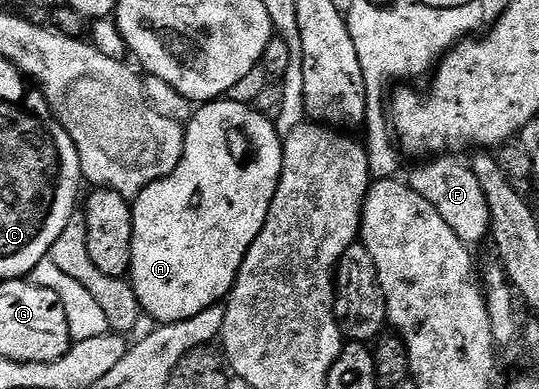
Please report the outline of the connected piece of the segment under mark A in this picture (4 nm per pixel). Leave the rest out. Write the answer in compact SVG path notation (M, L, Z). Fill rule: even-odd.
M215 100L199 105L194 111L193 118L185 123L184 133L186 139L180 164L176 164L176 168L168 176L145 186L132 202L134 227L132 228L132 260L130 261L128 281L134 287L143 311L149 317L151 314L155 318L153 321L158 324L188 320L229 298L230 290L234 286L236 276L240 272L240 264L244 260L248 248L252 248L252 240L256 240L256 236L260 236L260 228L264 228L264 220L268 220L268 208L272 204L272 196L276 196L276 188L282 175L283 139L279 135L277 125L254 109L253 105L229 100Z

